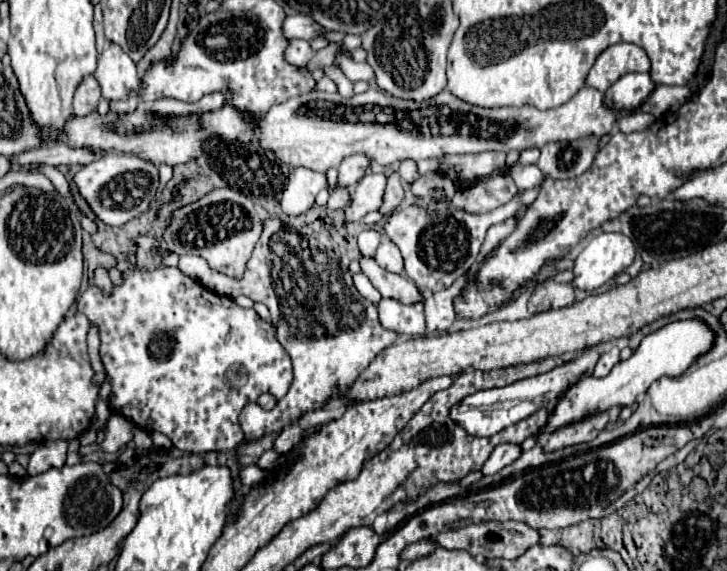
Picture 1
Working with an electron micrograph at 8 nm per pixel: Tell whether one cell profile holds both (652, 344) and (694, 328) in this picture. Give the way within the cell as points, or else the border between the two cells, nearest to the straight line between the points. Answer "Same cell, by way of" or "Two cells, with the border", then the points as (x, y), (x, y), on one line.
Same cell, by way of (673, 335)

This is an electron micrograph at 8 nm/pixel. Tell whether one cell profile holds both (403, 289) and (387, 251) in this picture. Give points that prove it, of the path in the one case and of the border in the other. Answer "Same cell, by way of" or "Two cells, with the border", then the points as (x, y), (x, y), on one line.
Two cells, with the border (374, 256), (374, 258), (377, 260), (377, 263), (379, 264), (379, 267), (382, 267), (383, 269), (385, 269), (385, 271), (405, 276)

